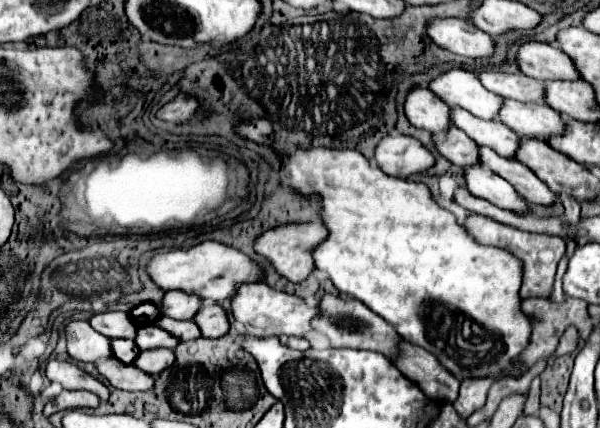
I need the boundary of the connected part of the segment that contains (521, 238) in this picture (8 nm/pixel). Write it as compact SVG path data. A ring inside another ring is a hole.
M471 213L469 217L465 217L463 227L467 229L467 233L481 245L493 245L499 249L505 249L509 253L513 253L515 257L521 259L523 263L523 285L521 285L521 299L527 297L549 297L551 289L553 289L553 279L555 279L555 269L557 263L561 259L561 255L565 253L565 241L557 235L543 235L543 233L527 233L527 231L519 231L515 227L503 225L499 221L493 221L489 217L479 217L475 213Z

